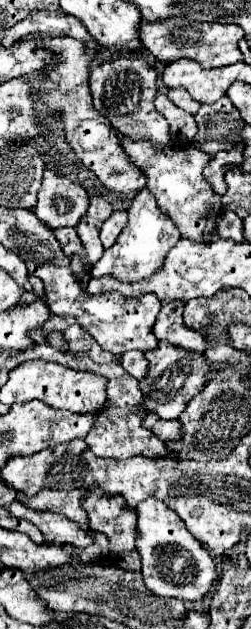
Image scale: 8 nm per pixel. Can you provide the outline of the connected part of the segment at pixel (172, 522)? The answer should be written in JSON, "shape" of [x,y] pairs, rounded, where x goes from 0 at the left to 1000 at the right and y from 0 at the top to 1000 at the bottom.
{"shape":[[[590,790],[542,806],[550,857],[542,873],[566,886],[574,930],[622,946],[733,955],[805,955],[837,936],[869,930],[869,911],[813,866],[765,854],[733,828],[645,797]]]}

